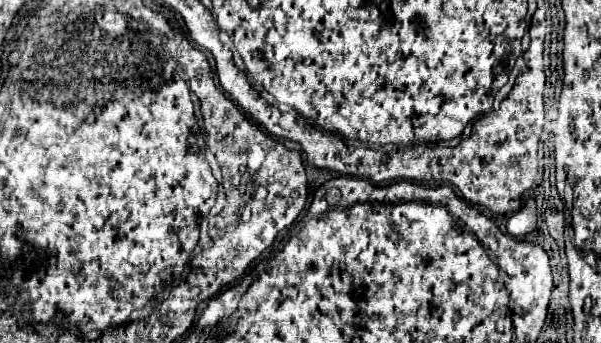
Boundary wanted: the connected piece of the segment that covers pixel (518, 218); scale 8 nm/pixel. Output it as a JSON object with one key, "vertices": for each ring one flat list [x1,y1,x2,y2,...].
{"vertices":[[529,198,523,208,519,212,515,212,509,222,507,222,507,232,513,238,525,238,527,234,533,234,537,228,537,208,535,208,535,200]]}

